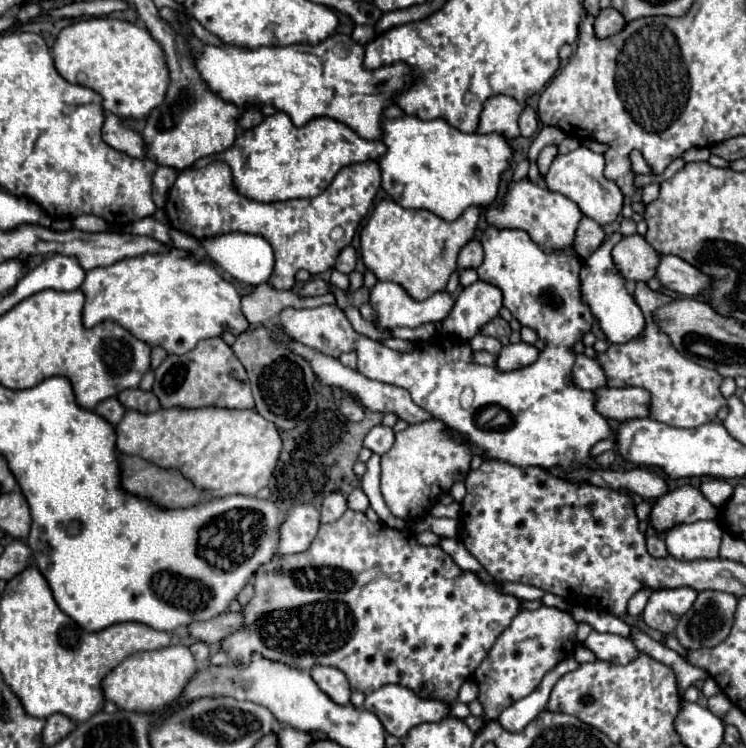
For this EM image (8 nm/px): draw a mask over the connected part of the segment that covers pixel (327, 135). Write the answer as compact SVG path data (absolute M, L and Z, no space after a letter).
M275 112L257 128L243 132L219 158L231 166L235 186L243 196L257 202L279 202L319 196L341 168L355 162L379 160L385 152L383 142L365 140L337 120L315 118L299 128L285 112Z

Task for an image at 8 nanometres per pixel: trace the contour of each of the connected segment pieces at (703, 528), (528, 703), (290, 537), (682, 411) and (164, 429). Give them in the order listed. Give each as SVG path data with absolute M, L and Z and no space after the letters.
M697 520L693 524L679 524L667 532L667 550L681 562L719 558L721 528L713 520Z
M573 658L561 660L561 664L557 664L551 672L547 672L545 678L541 680L541 684L539 684L529 696L525 696L525 698L513 702L511 706L507 706L507 708L501 712L501 716L499 716L501 726L503 726L505 730L509 730L509 732L519 732L521 728L525 728L531 720L535 720L535 718L547 708L549 694L551 694L555 682L557 682L563 674L571 672L571 670L577 668L577 666L579 666L579 662L575 662Z
M299 504L287 512L285 524L281 524L281 554L305 552L319 530L319 510L313 504Z
M645 282L635 284L635 300L645 316L645 328L639 338L633 338L625 344L611 344L607 352L599 354L599 364L605 370L607 386L627 388L641 386L651 392L651 418L669 426L679 428L697 428L705 422L711 422L719 408L727 404L719 386L723 376L717 370L695 364L689 358L683 358L671 344L669 336L659 328L655 320L655 310L673 302L671 296L651 290Z
M161 408L159 412L143 414L137 410L127 410L117 432L117 450L125 454L137 454L145 460L153 460L161 468L179 468L181 474L197 488L209 490L211 496L229 496L229 494L247 494L255 496L273 476L273 470L281 452L281 436L273 422L265 420L257 410L235 410L235 408Z

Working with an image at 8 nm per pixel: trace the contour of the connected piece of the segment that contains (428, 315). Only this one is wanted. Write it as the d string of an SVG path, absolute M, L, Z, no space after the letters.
M377 282L371 288L371 298L369 304L375 312L375 318L379 322L381 328L385 330L393 330L393 328L419 328L421 324L427 322L441 322L447 318L447 314L453 308L453 298L447 292L437 292L431 298L423 300L423 302L415 302L399 284L395 282Z

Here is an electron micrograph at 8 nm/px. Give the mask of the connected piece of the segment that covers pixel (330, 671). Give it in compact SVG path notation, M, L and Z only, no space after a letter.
M313 666L311 668L313 680L319 684L319 688L329 694L337 704L349 704L351 688L345 678L345 674L339 668L333 666Z

